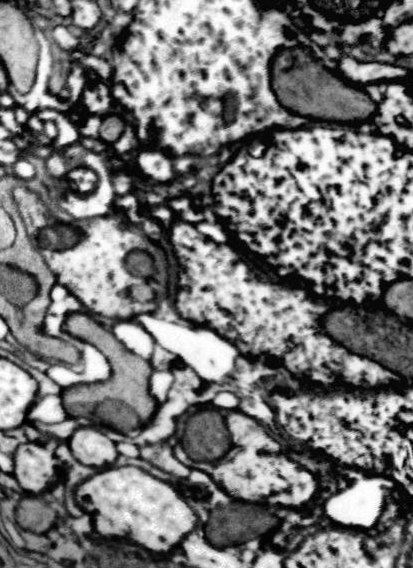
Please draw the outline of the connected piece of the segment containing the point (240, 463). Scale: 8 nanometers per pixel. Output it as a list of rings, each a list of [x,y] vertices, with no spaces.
[[[237,410],[225,412],[225,418],[227,418],[227,428],[237,430],[237,446],[241,450],[237,450],[233,460],[225,458],[219,462],[193,462],[191,468],[207,472],[217,482],[217,486],[221,486],[235,500],[243,502],[303,508],[315,498],[319,490],[317,478],[301,464],[287,458],[283,446],[255,418]]]

